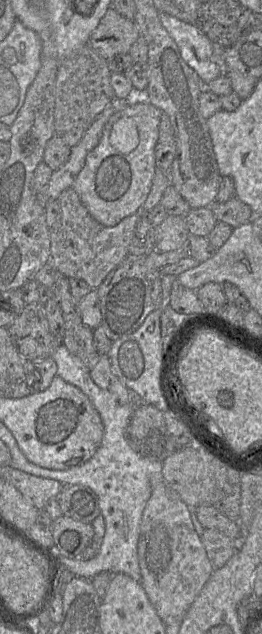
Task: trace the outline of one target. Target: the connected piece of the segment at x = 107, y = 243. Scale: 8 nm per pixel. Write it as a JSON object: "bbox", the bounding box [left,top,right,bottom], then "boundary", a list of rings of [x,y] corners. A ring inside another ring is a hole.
{"bbox":[50,188,140,289],"boundary":[[[73,188],[64,190],[58,197],[61,208],[61,218],[58,227],[50,228],[50,263],[62,275],[67,278],[84,280],[91,289],[101,285],[105,277],[116,268],[129,254],[135,227],[140,219],[138,212],[122,219],[117,225],[107,227],[97,222],[82,204],[78,194]]]}

